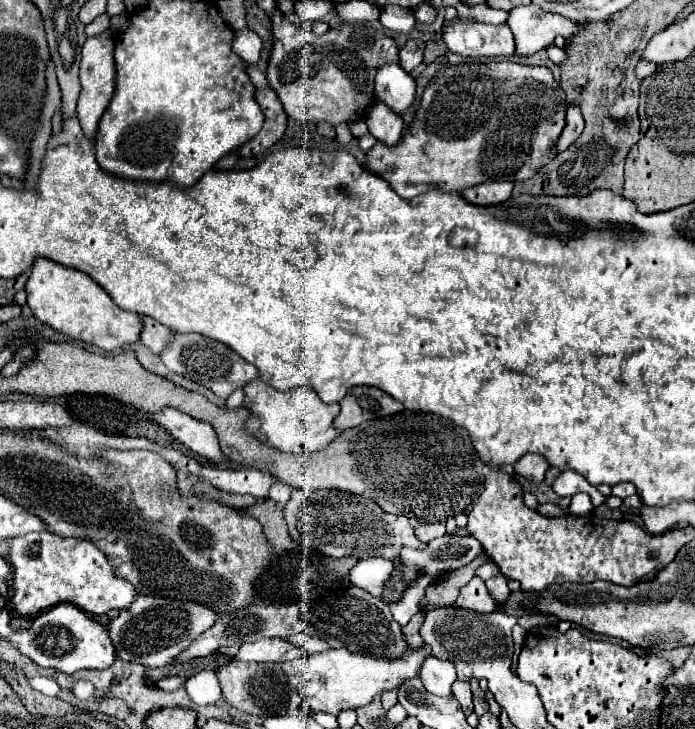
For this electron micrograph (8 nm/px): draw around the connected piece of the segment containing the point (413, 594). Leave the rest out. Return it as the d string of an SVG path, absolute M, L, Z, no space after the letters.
M418 576L414 580L404 580L408 584L406 592L402 594L400 602L396 604L390 604L390 610L392 610L392 616L394 620L400 624L400 626L406 626L410 622L410 618L418 612L418 602L420 598L424 596L424 588L428 584L432 584L434 580L428 578L428 576Z

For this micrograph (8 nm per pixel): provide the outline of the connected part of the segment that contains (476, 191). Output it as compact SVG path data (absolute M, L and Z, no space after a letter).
M486 182L486 184L466 188L462 196L472 204L492 206L508 200L512 196L512 188L514 188L512 182Z

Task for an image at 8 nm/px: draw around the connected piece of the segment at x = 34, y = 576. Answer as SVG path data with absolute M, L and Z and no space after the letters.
M30 532L8 538L8 544L8 562L14 568L12 610L20 616L36 616L62 602L72 602L84 612L100 616L110 608L124 610L136 598L134 586L114 574L106 554L90 540L62 538L50 532Z

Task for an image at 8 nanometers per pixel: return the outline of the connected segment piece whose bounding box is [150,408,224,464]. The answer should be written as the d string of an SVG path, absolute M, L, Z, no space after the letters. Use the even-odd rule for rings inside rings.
M162 408L150 416L156 424L166 428L176 440L180 440L184 446L198 452L200 456L208 458L210 462L218 464L224 460L212 424L178 412L178 408Z

